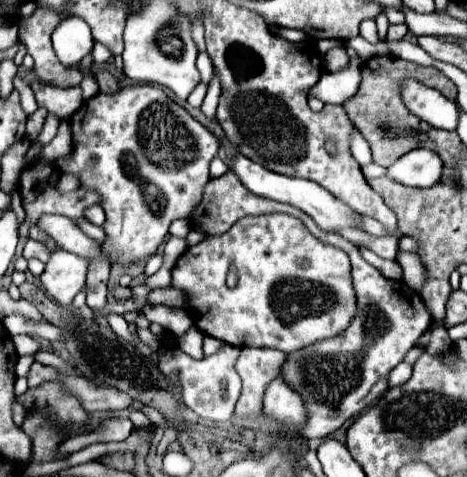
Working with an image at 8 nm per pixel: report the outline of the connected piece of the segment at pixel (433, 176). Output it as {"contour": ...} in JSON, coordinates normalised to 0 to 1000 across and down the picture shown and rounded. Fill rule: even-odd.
{"contour":[[[882,312],[827,354],[827,371],[869,392],[925,392],[942,367],[946,338],[921,312]]]}

